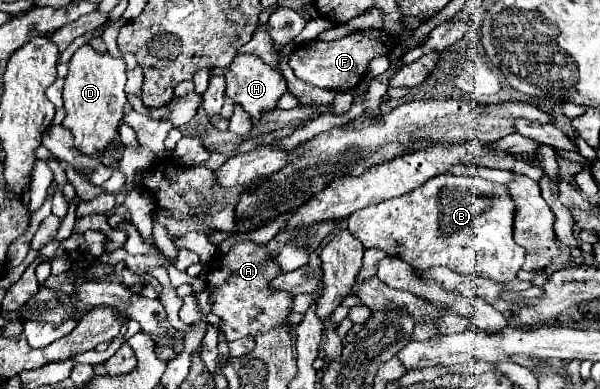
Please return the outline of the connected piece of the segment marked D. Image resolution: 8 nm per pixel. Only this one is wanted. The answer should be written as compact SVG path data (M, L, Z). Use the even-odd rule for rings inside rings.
M85 43L73 55L69 63L69 73L65 77L65 121L63 125L71 129L75 149L89 157L101 157L101 153L113 145L117 137L119 123L123 119L123 107L127 103L125 95L125 61L113 59L109 53L97 53L89 43Z

